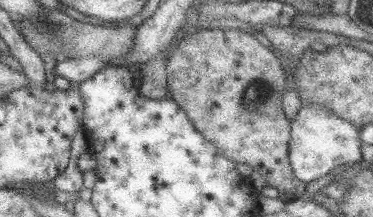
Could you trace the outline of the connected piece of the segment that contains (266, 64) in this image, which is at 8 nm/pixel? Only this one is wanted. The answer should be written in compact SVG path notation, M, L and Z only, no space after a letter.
M198 29L183 37L166 61L169 96L187 114L195 130L215 146L219 153L235 163L245 163L259 173L266 185L284 191L290 197L302 197L305 184L293 176L287 158L290 121L283 114L281 99L286 83L280 59L271 49L256 41L247 29Z

